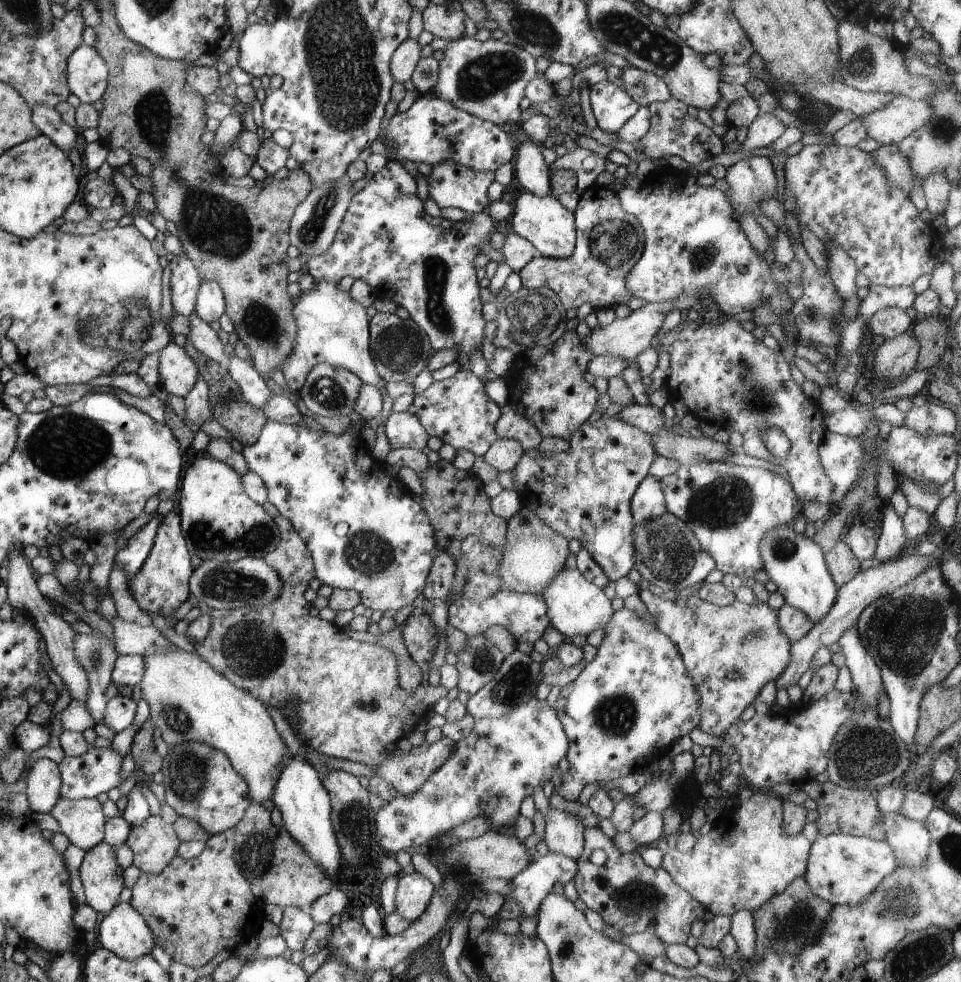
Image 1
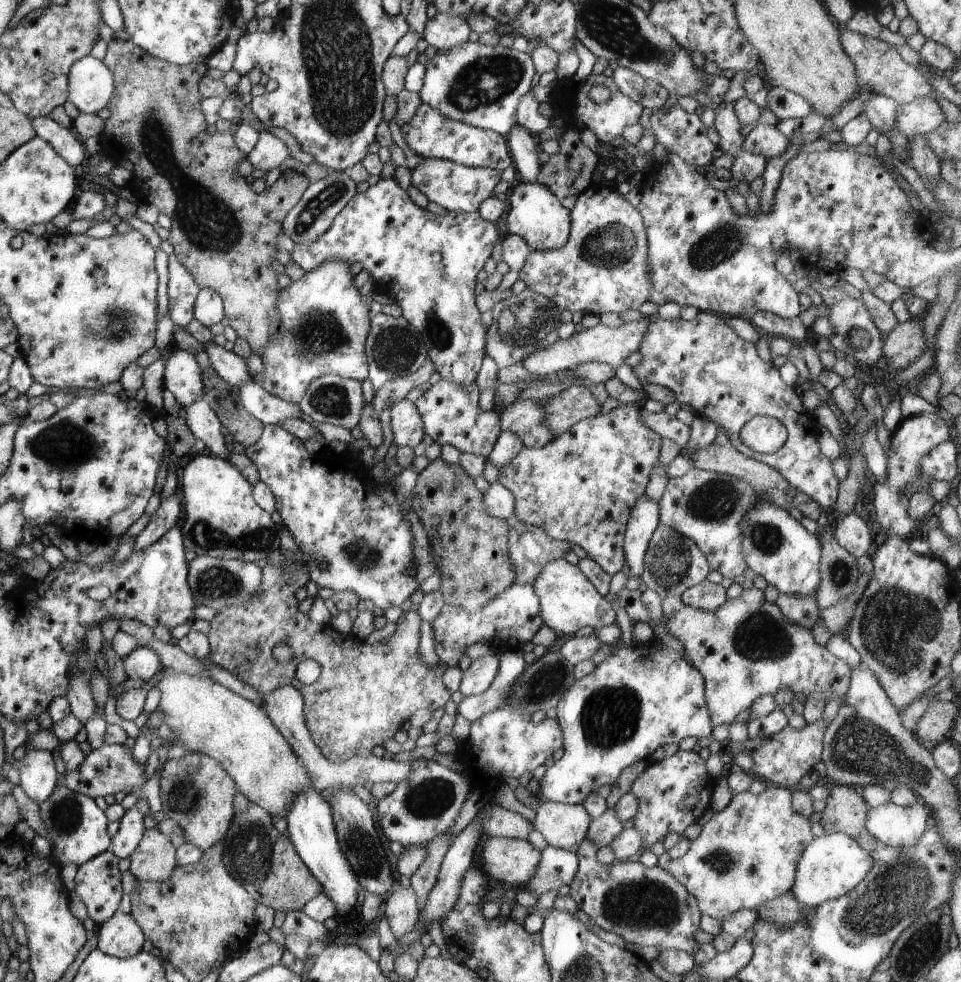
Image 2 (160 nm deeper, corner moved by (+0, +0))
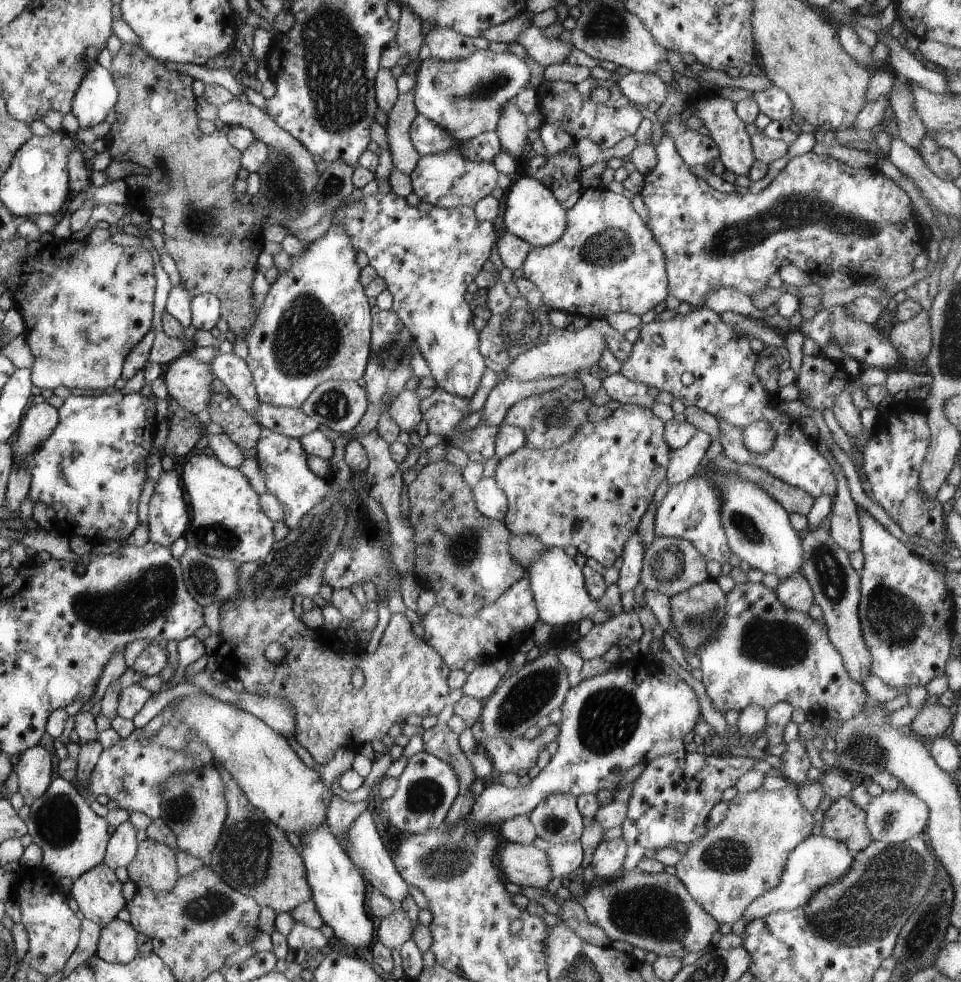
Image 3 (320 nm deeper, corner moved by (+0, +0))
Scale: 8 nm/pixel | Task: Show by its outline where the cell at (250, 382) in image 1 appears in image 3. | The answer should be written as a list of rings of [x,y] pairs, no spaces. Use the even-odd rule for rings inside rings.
[[[261,403],[254,412],[253,416],[261,427],[293,439],[299,439],[318,430],[319,426],[313,418],[304,414],[301,408],[277,407]]]

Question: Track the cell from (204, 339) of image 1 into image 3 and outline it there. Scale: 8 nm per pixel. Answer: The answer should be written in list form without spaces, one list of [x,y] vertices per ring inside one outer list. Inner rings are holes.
[[[233,352],[229,354],[220,353],[210,363],[215,378],[222,380],[228,392],[235,396],[245,411],[250,416],[261,405],[257,395],[253,374],[246,360]]]

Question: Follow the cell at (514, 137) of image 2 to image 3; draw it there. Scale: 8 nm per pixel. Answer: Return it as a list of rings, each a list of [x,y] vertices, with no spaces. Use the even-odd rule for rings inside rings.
[[[515,100],[508,101],[502,109],[495,131],[498,133],[502,148],[514,158],[520,157],[528,139],[528,124],[522,111],[516,107]]]

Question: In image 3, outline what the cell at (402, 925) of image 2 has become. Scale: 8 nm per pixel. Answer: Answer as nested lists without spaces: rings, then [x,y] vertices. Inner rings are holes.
[[[400,905],[397,910],[383,918],[376,936],[386,948],[400,948],[413,934],[412,924]]]

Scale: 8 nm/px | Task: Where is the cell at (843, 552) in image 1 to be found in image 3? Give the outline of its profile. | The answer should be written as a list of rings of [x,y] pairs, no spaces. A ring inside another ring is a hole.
[[[826,525],[809,526],[808,531],[802,535],[801,543],[803,548],[801,573],[810,583],[815,603],[822,610],[830,642],[840,653],[849,677],[864,687],[866,678],[872,675],[870,670],[872,659],[859,623],[860,575],[850,565],[849,553],[833,541]]]

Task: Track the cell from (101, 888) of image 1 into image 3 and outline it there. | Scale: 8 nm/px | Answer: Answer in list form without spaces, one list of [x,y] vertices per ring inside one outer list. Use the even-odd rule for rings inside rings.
[[[95,866],[72,882],[70,898],[76,901],[86,919],[101,927],[114,921],[116,914],[127,907],[120,892],[120,881],[109,866]]]

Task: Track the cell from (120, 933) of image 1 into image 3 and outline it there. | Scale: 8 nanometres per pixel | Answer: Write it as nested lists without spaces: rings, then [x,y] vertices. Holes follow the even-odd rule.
[[[115,919],[101,928],[96,956],[109,963],[127,963],[138,954],[138,933],[129,922]]]

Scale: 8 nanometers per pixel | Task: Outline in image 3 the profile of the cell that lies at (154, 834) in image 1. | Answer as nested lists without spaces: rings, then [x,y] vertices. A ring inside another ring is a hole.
[[[148,838],[137,844],[136,856],[126,869],[138,889],[156,892],[170,892],[180,877],[176,850]]]

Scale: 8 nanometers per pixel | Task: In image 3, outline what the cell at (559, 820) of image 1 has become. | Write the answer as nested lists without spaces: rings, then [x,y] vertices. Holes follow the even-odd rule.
[[[552,793],[530,812],[528,817],[537,836],[551,845],[573,843],[582,836],[583,816],[577,807],[577,797],[568,793]]]

